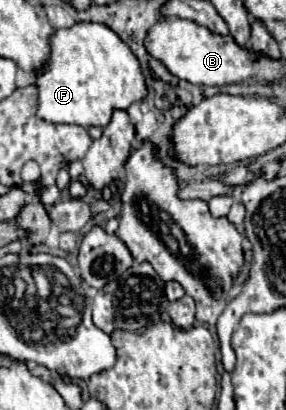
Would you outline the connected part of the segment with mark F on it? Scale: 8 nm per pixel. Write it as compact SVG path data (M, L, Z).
M84 21L52 33L50 57L44 69L38 69L32 85L38 89L36 115L40 119L82 127L104 127L110 121L110 111L128 109L130 103L146 97L144 75L130 47L110 27Z

